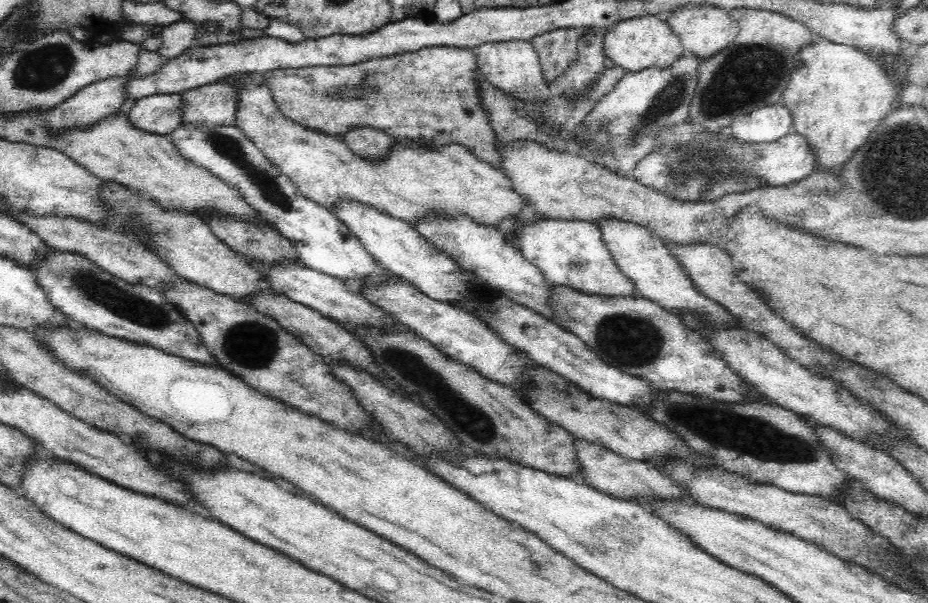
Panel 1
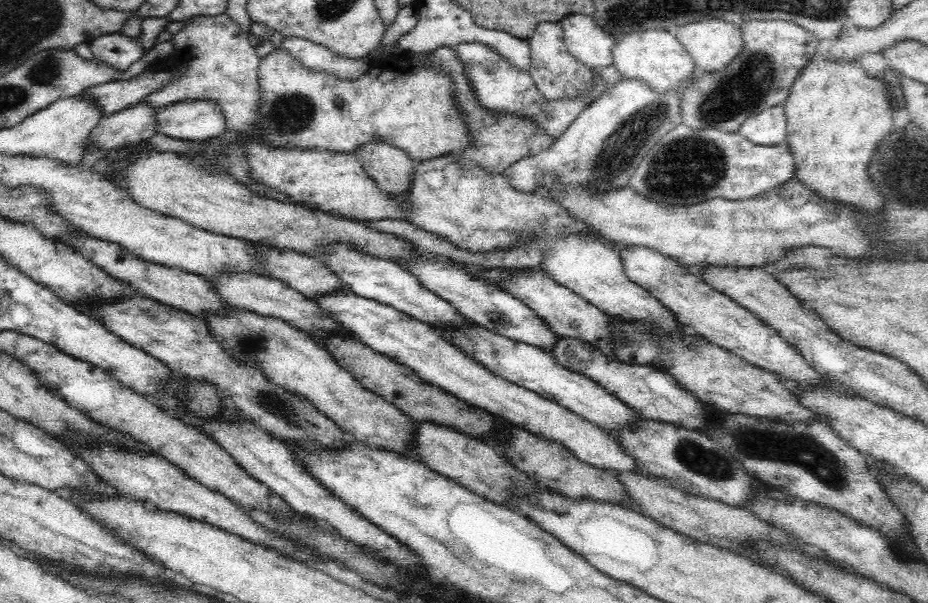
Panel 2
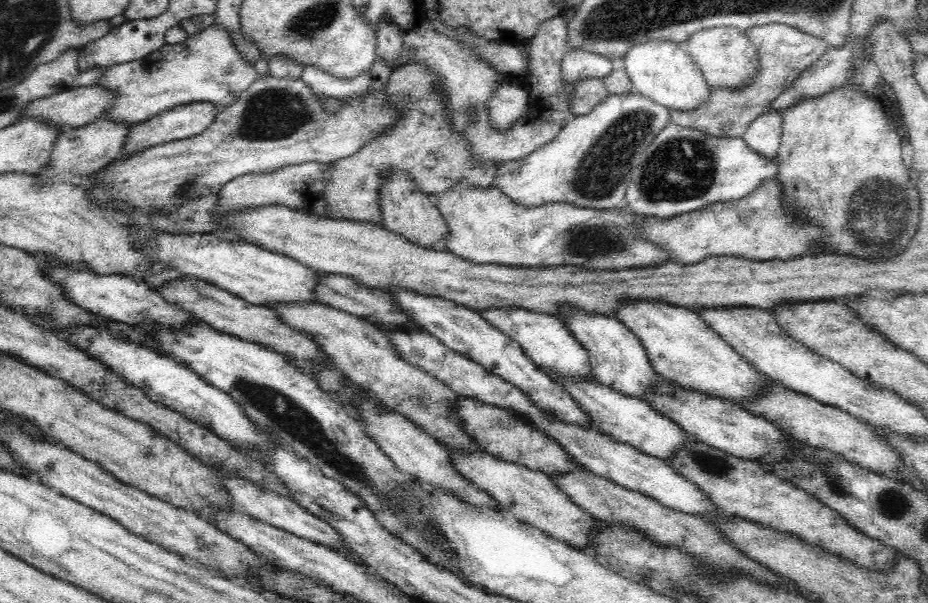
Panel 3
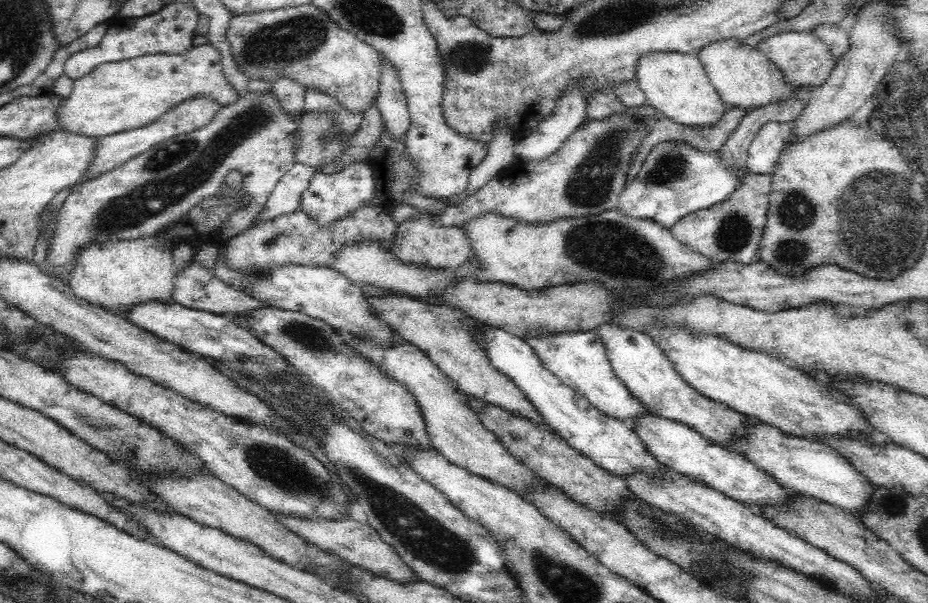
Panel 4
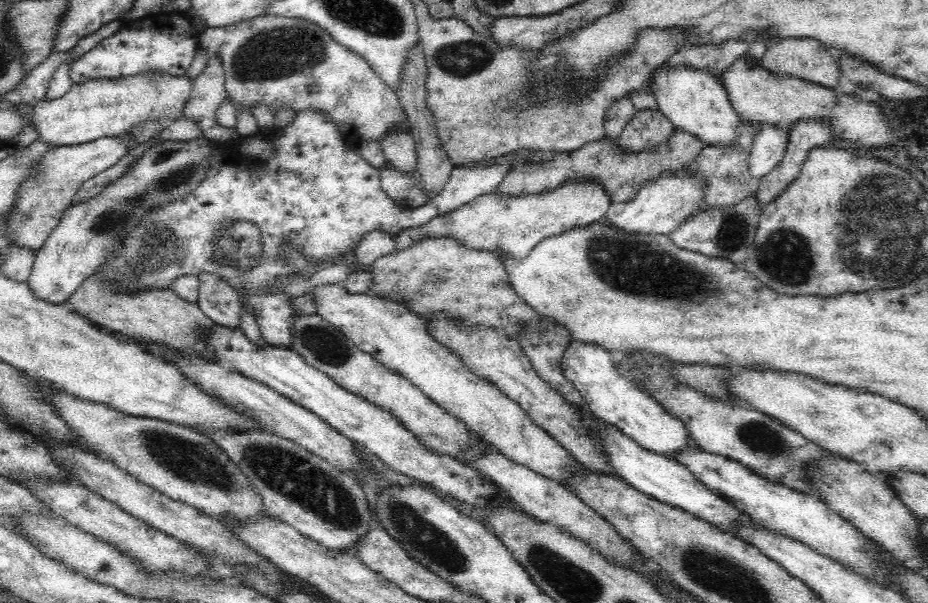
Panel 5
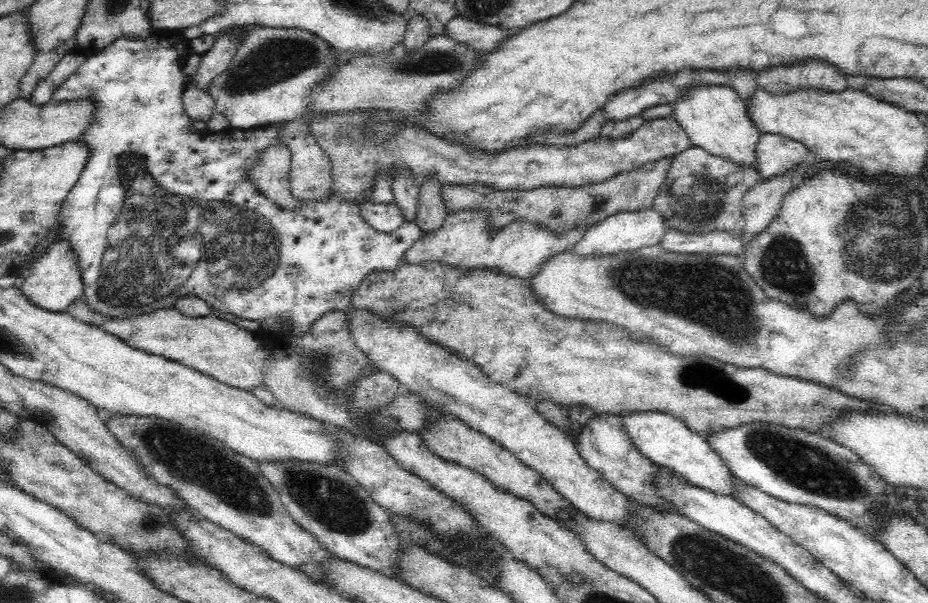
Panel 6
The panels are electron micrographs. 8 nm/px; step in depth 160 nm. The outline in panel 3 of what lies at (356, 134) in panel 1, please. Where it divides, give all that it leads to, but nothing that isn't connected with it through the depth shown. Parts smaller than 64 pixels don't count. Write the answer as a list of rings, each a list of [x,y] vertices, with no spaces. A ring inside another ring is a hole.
[[[386,168],[381,180],[383,182],[378,194],[381,218],[378,224],[426,249],[431,249],[438,240],[444,238],[444,232],[448,230],[444,217],[436,208],[433,198],[420,191],[408,170]]]

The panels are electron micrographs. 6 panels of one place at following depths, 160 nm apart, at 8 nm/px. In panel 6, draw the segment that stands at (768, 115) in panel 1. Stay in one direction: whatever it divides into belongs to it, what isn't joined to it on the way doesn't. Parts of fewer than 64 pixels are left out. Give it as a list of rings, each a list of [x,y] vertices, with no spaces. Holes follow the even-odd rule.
[[[760,133],[755,152],[755,168],[764,180],[779,177],[811,157],[807,147],[779,134]]]

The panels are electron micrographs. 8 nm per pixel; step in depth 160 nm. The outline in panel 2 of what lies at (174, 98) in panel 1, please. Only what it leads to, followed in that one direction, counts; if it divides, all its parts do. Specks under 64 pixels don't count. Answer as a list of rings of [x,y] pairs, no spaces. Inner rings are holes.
[[[140,102],[105,116],[102,122],[90,133],[90,144],[98,145],[105,153],[152,139],[158,134],[159,109],[147,102]]]

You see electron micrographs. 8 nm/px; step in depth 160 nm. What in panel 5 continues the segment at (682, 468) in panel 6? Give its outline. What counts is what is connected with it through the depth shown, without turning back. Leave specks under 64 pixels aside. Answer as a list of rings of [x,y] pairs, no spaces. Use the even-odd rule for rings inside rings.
[[[572,339],[562,352],[560,370],[582,397],[594,418],[617,426],[626,436],[650,453],[665,457],[678,456],[681,449],[693,443],[687,426],[679,418],[668,414],[652,397],[636,390],[631,382],[616,370],[614,353],[592,344]]]

